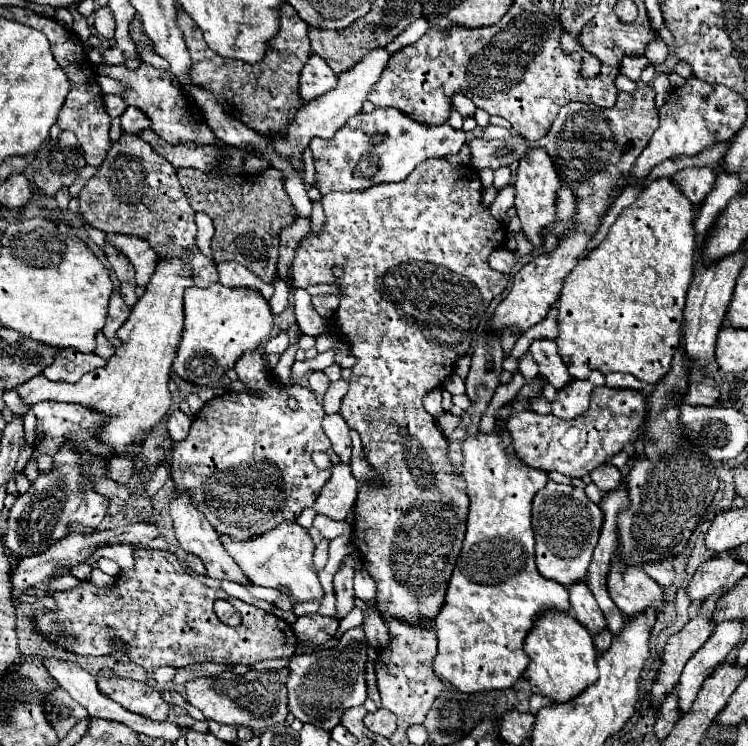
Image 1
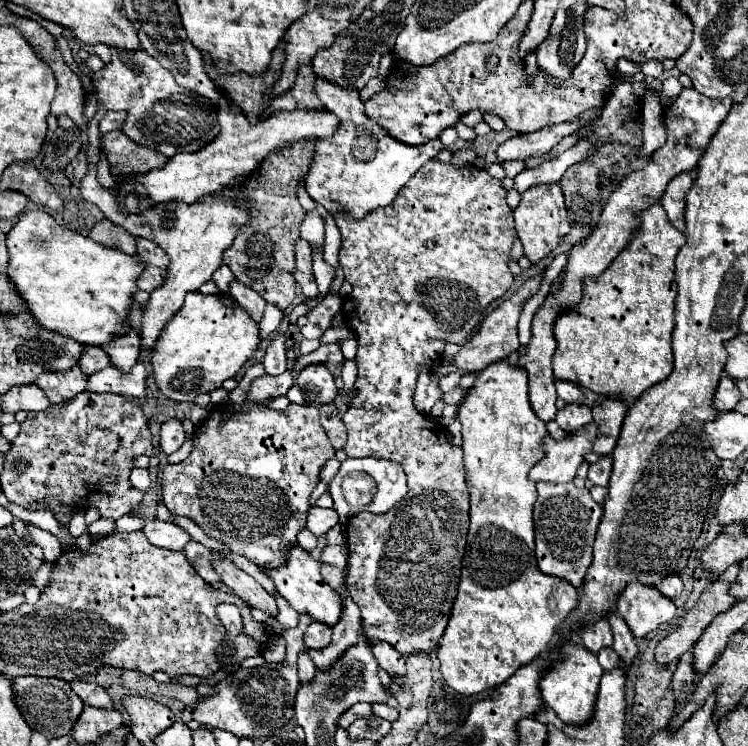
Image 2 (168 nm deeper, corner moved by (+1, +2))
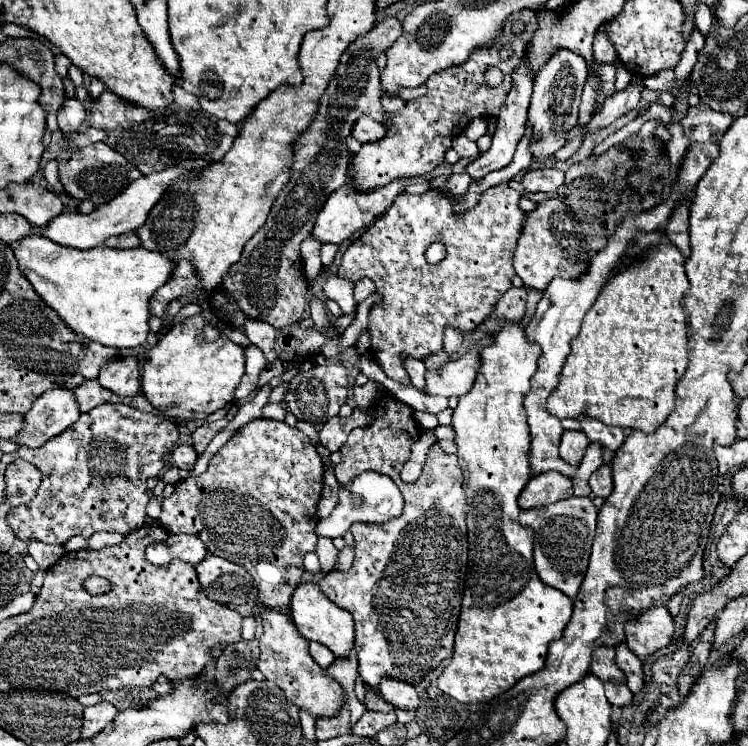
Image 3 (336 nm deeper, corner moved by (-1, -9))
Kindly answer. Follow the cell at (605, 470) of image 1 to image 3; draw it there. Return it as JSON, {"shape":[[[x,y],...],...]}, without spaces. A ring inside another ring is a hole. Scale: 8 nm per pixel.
{"shape":[[[601,465],[589,479],[591,491],[597,497],[609,497],[613,491],[613,479],[611,479],[611,467],[609,465]]]}

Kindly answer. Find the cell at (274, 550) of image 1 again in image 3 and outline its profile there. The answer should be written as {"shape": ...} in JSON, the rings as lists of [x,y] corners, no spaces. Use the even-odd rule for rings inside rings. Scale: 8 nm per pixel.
{"shape":[[[301,583],[293,597],[291,597],[291,615],[293,615],[293,623],[299,629],[299,633],[309,639],[309,641],[319,641],[323,645],[327,645],[335,657],[347,657],[353,641],[355,641],[355,629],[353,629],[353,615],[349,611],[345,611],[343,607],[335,605],[331,599],[327,599],[327,595],[323,595],[323,591],[319,591],[317,583]]]}

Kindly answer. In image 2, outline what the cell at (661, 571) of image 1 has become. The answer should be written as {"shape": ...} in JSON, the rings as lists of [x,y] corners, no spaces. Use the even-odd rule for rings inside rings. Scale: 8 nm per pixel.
{"shape":[[[667,576],[667,578],[661,582],[661,586],[657,586],[657,588],[661,590],[663,596],[675,598],[675,596],[679,596],[679,594],[683,592],[683,582],[681,582],[679,576]]]}

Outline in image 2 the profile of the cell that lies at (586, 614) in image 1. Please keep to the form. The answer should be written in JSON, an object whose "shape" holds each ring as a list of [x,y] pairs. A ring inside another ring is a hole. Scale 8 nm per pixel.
{"shape":[[[599,620],[593,626],[587,626],[585,630],[579,632],[581,644],[589,652],[599,652],[601,648],[611,648],[613,646],[613,636],[611,636],[611,626],[607,620]]]}

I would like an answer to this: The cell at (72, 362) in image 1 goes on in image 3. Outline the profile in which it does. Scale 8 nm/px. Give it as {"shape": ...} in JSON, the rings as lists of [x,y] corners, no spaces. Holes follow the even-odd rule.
{"shape":[[[49,389],[35,399],[33,407],[25,413],[23,431],[13,439],[19,439],[19,445],[25,447],[41,447],[47,439],[71,427],[79,415],[79,403],[71,389]]]}

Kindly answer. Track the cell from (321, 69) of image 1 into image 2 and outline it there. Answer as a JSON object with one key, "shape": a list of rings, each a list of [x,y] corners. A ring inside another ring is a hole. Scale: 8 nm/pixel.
{"shape":[[[317,78],[315,92],[323,100],[325,108],[329,108],[329,112],[337,114],[339,120],[349,120],[353,124],[361,124],[367,120],[365,104],[361,102],[357,90],[347,90],[337,84],[331,84],[323,78]]]}

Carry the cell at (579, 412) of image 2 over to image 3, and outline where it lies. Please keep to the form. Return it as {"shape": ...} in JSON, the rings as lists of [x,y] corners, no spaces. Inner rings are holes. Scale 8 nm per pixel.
{"shape":[[[563,431],[559,455],[563,461],[567,461],[571,465],[579,465],[587,445],[589,445],[589,439],[583,431]]]}

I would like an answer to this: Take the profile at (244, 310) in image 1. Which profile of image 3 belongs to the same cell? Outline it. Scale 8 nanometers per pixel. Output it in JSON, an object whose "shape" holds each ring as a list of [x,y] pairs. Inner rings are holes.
{"shape":[[[203,315],[187,317],[181,323],[175,323],[169,333],[163,333],[157,345],[147,351],[141,391],[151,405],[169,417],[203,421],[209,413],[223,409],[235,399],[233,391],[245,371],[245,349],[231,339],[225,339],[221,333],[215,341],[205,339],[205,325],[209,325],[209,321],[203,319]]]}

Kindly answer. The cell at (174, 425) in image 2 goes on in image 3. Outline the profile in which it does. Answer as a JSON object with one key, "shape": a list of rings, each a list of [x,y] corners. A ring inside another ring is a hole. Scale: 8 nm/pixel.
{"shape":[[[179,445],[171,453],[171,463],[179,469],[191,469],[197,461],[197,453],[191,445]]]}

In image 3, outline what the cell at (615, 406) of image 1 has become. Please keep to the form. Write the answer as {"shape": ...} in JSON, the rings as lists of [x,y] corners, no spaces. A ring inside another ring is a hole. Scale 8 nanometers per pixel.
{"shape":[[[545,471],[541,475],[535,475],[531,483],[523,489],[523,495],[519,497],[521,509],[527,507],[541,507],[555,503],[559,499],[567,499],[573,495],[573,481],[559,471]]]}

